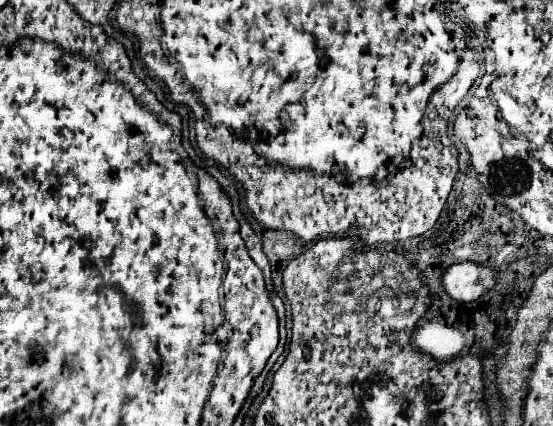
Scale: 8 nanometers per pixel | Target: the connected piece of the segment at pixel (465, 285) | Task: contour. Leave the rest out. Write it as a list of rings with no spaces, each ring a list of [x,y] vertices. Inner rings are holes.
[[[463,262],[449,266],[441,276],[443,290],[459,302],[473,302],[483,290],[493,288],[495,270],[489,266],[477,266],[475,262]]]

